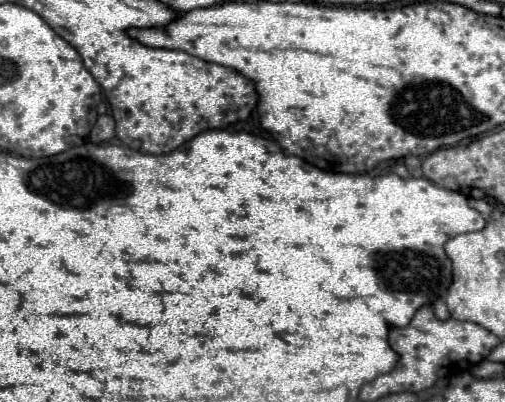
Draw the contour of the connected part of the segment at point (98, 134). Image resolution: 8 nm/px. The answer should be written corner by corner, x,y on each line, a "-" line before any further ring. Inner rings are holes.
101,115
89,135
91,143
101,143
101,141
107,141
115,135
115,121
111,115

